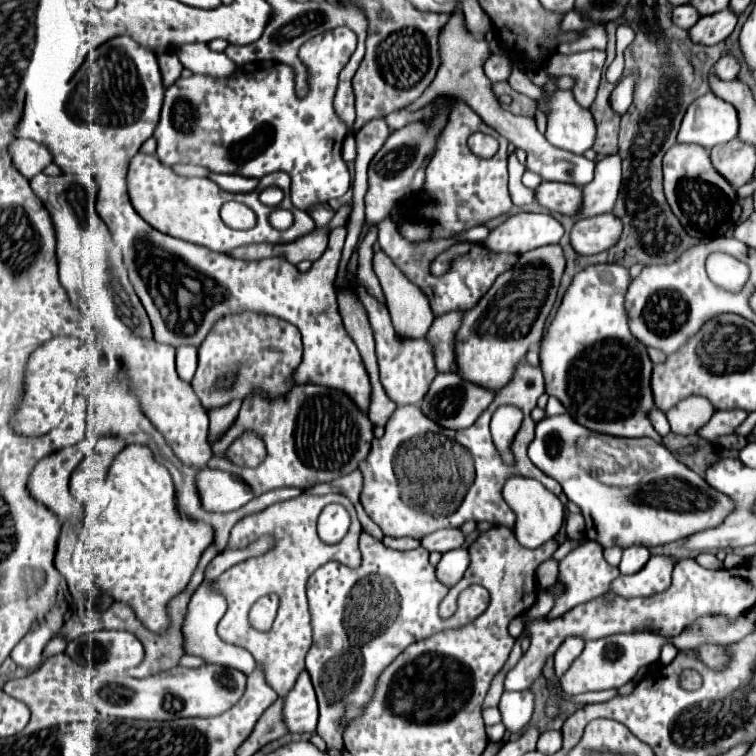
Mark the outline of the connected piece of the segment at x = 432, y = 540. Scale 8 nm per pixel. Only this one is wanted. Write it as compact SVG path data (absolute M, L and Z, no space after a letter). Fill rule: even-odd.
M445 528L439 532L433 532L421 540L421 546L429 552L449 552L453 548L465 546L465 534L459 528Z

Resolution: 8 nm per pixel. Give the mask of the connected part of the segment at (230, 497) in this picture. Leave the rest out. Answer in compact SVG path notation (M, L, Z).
M203 468L197 476L201 502L211 512L223 512L225 506L241 506L241 494L251 492L243 480L233 480L233 474L223 470Z

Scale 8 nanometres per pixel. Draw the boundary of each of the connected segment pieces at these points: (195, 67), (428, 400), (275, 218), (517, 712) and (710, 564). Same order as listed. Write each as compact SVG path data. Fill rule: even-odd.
M181 44L175 54L181 64L191 72L209 74L209 76L229 76L235 70L235 62L225 56L225 52L215 52L207 44Z
M453 372L437 374L435 380L431 382L431 388L429 388L427 396L421 402L421 410L427 412L427 416L431 420L439 422L443 428L461 430L461 428L469 428L479 418L479 414L483 414L485 408L495 400L495 396L497 396L495 390L487 390L483 386L477 386L469 380L459 378Z
M283 209L274 210L269 217L271 225L278 230L289 228L292 225L293 220L293 214L290 211Z
M533 690L523 692L503 692L499 702L499 712L503 718L505 728L511 734L521 734L521 730L529 724L535 708L535 694Z
M711 552L699 554L695 560L697 560L703 568L709 568L709 570L719 570L719 568L723 568L723 562L719 562L719 560L715 558L715 554L711 554Z

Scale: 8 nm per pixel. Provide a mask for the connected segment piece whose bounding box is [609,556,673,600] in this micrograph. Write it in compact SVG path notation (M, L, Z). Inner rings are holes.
M651 556L643 570L633 576L619 576L611 582L609 592L619 598L637 598L637 596L653 596L663 592L671 584L673 560L665 556Z

